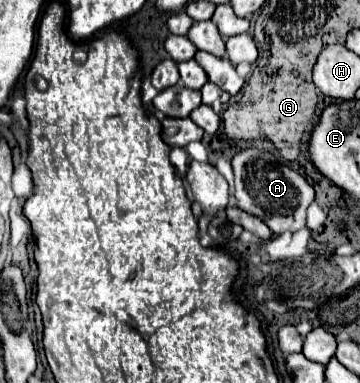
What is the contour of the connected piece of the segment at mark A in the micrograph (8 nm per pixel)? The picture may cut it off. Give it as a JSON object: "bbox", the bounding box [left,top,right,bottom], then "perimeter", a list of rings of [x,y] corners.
{"bbox":[233,147,315,235],"perimeter":[[[257,147],[243,149],[233,157],[237,207],[253,213],[255,217],[261,217],[275,235],[285,231],[299,231],[305,227],[305,209],[311,205],[315,191],[299,171],[269,157],[273,157],[271,151]]]}

